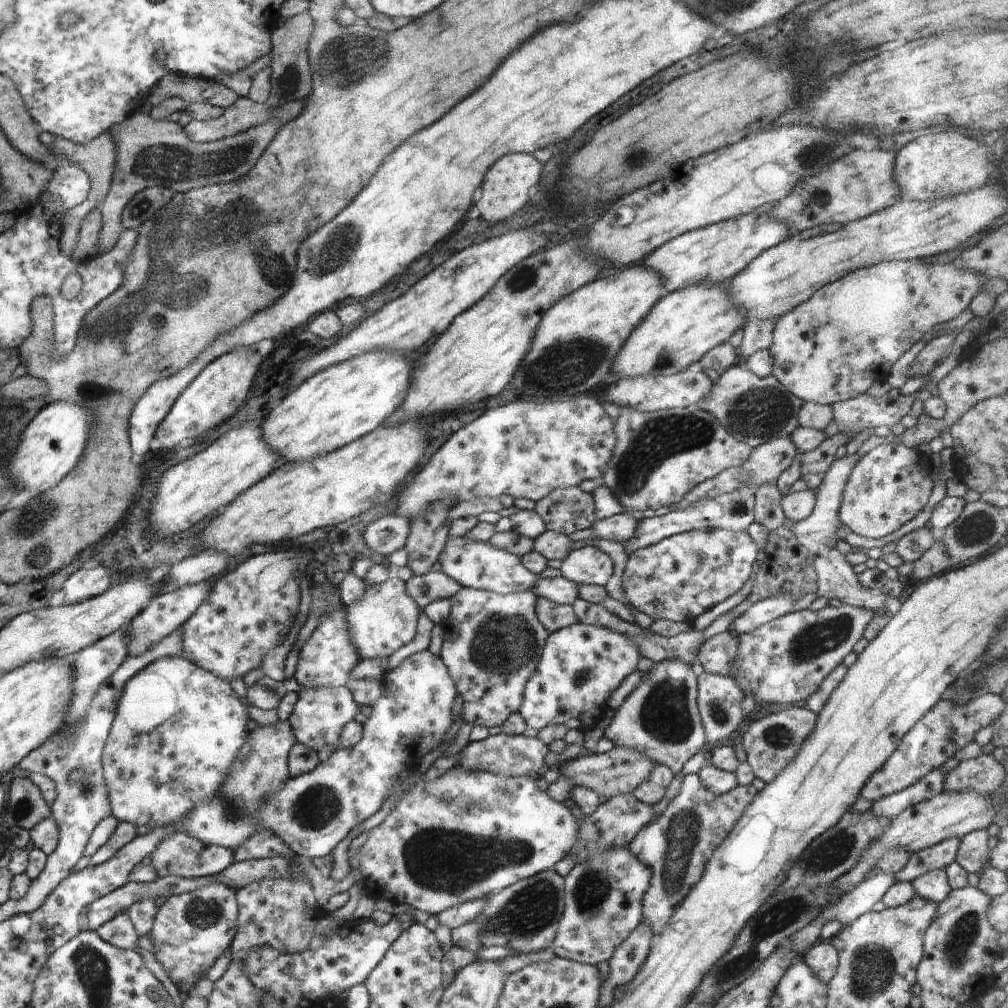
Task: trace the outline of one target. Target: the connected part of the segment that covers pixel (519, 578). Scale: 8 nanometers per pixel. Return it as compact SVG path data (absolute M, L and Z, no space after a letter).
M465 536L448 540L438 561L442 564L442 572L459 585L498 594L533 592L540 576L530 572L519 556L495 549L489 541L477 543L468 541Z

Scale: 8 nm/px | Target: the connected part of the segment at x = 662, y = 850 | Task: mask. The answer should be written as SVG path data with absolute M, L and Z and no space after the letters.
M697 774L683 776L678 795L670 801L666 810L644 825L629 844L629 851L652 873L648 890L642 897L642 922L660 934L670 920L678 903L702 878L711 854L726 840L757 795L754 785L738 785L726 794L717 795L708 790Z

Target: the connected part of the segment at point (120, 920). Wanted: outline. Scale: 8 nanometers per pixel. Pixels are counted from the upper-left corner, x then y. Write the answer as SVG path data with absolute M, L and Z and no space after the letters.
M122 913L95 930L106 942L119 949L138 948L139 934L135 931L128 913Z

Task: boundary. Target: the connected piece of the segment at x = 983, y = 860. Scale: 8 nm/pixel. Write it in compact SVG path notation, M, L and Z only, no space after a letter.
M976 829L960 839L956 862L972 874L980 875L988 866L990 850L988 848L987 829Z

